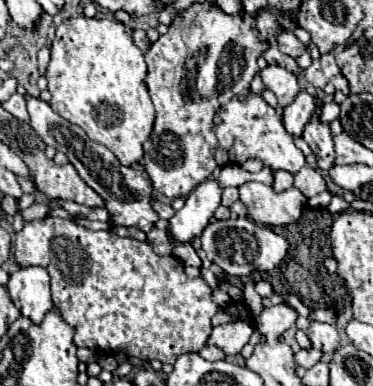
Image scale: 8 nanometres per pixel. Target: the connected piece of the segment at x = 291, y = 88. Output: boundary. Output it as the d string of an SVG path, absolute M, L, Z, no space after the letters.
M275 64L267 66L259 74L261 74L265 86L275 92L275 96L279 100L279 106L283 106L283 108L287 104L291 104L295 100L295 94L299 94L299 90L301 90L299 82L297 82L297 76L291 74L291 72L287 72L281 66L275 66Z

